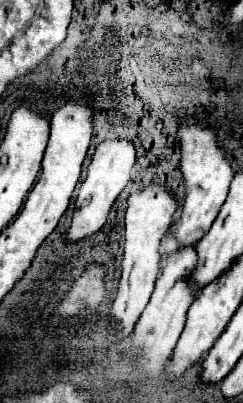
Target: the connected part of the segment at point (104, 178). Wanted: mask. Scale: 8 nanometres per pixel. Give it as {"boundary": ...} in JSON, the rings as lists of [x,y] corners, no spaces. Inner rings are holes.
{"boundary":[[[114,139],[114,141],[104,141],[96,147],[92,161],[88,165],[88,175],[80,185],[78,197],[76,197],[76,209],[72,217],[72,225],[64,235],[64,243],[78,243],[92,233],[98,233],[108,219],[108,213],[114,205],[114,201],[120,197],[124,187],[130,183],[130,173],[136,163],[136,149],[130,141],[126,139]]]}

